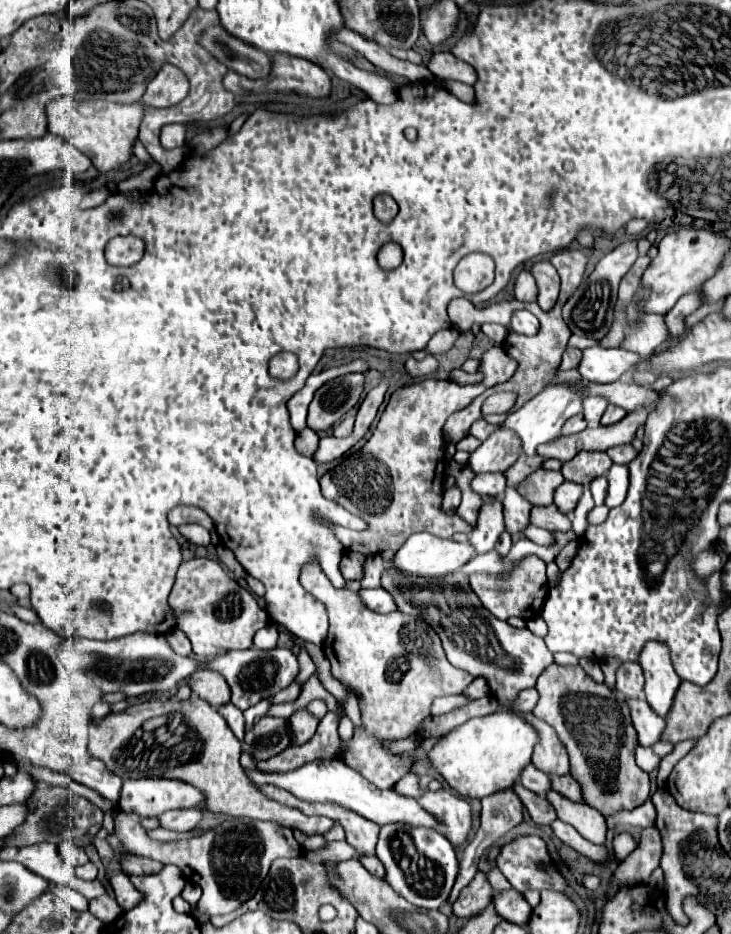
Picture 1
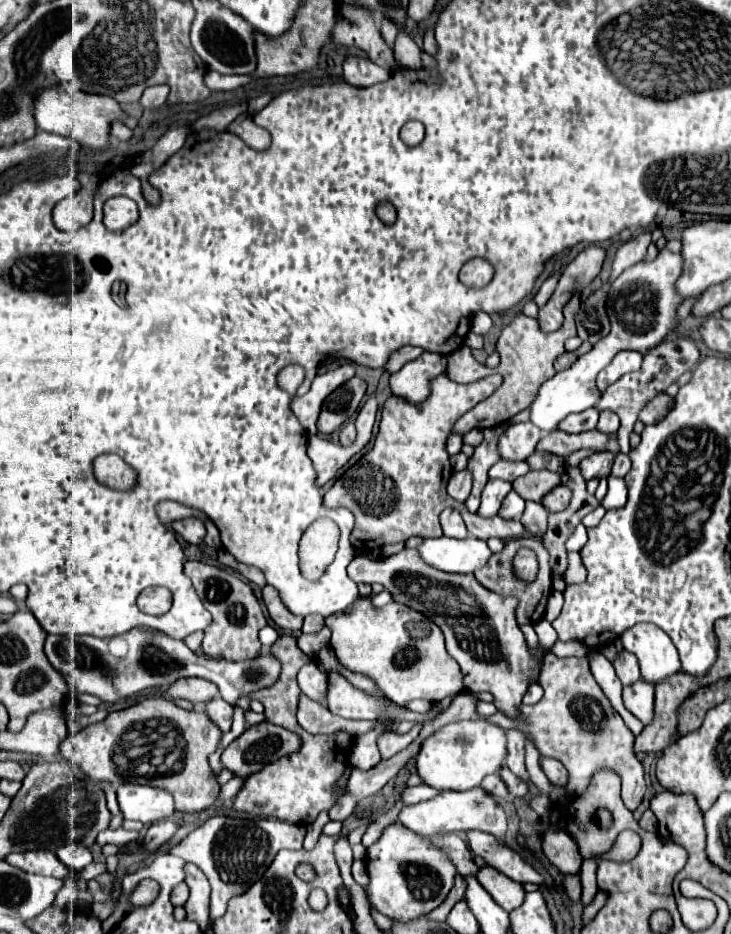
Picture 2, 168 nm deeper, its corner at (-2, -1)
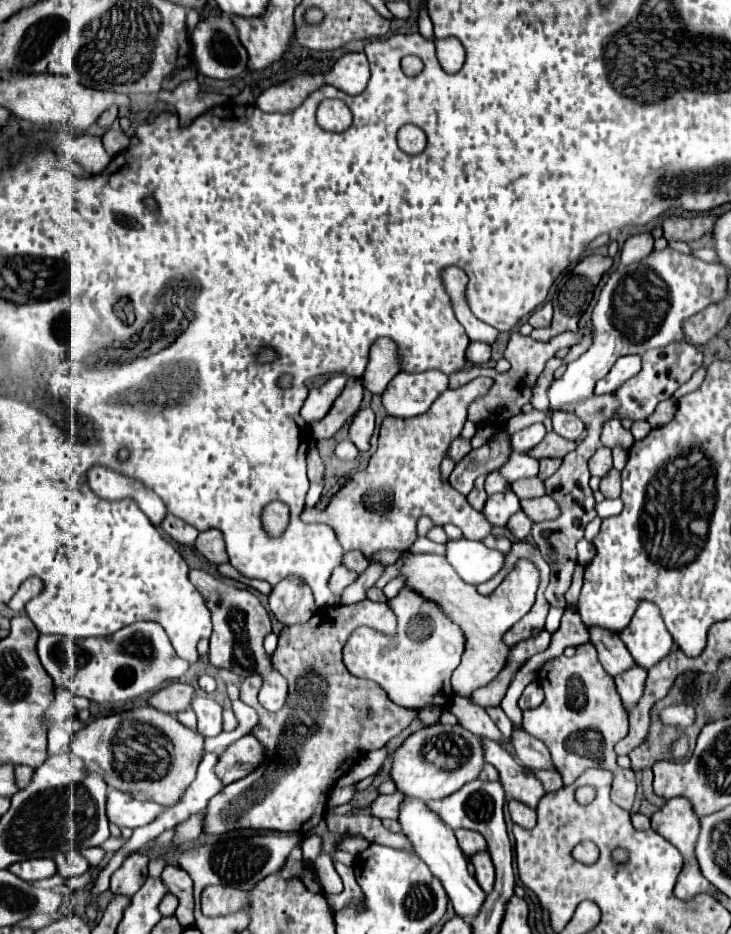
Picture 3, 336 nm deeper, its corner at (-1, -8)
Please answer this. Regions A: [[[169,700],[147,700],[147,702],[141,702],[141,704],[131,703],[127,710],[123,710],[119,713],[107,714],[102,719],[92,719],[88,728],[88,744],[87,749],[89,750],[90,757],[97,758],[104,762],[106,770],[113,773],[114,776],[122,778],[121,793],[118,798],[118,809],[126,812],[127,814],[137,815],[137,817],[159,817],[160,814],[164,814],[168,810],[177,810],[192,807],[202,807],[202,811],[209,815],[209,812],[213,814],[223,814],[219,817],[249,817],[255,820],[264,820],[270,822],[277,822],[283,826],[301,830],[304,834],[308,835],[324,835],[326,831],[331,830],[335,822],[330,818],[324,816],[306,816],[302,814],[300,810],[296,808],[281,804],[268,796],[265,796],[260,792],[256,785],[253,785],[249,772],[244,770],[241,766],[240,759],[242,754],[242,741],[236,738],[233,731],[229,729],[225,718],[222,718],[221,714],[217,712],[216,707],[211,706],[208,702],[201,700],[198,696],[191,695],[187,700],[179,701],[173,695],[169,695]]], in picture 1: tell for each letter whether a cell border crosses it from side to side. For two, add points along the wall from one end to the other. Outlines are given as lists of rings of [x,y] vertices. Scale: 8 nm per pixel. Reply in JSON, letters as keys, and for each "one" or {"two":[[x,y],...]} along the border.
{"A":{"two":[[122,781],[140,777],[165,777],[185,781],[203,795],[201,805]]}}

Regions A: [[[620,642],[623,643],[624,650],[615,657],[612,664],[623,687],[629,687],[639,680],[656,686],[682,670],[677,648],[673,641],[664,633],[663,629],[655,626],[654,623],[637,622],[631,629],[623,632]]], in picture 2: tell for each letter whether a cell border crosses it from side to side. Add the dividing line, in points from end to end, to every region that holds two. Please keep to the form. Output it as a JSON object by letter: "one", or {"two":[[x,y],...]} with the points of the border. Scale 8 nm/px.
{"A":{"two":[[624,650],[626,649],[634,654],[639,666],[641,679]]}}

